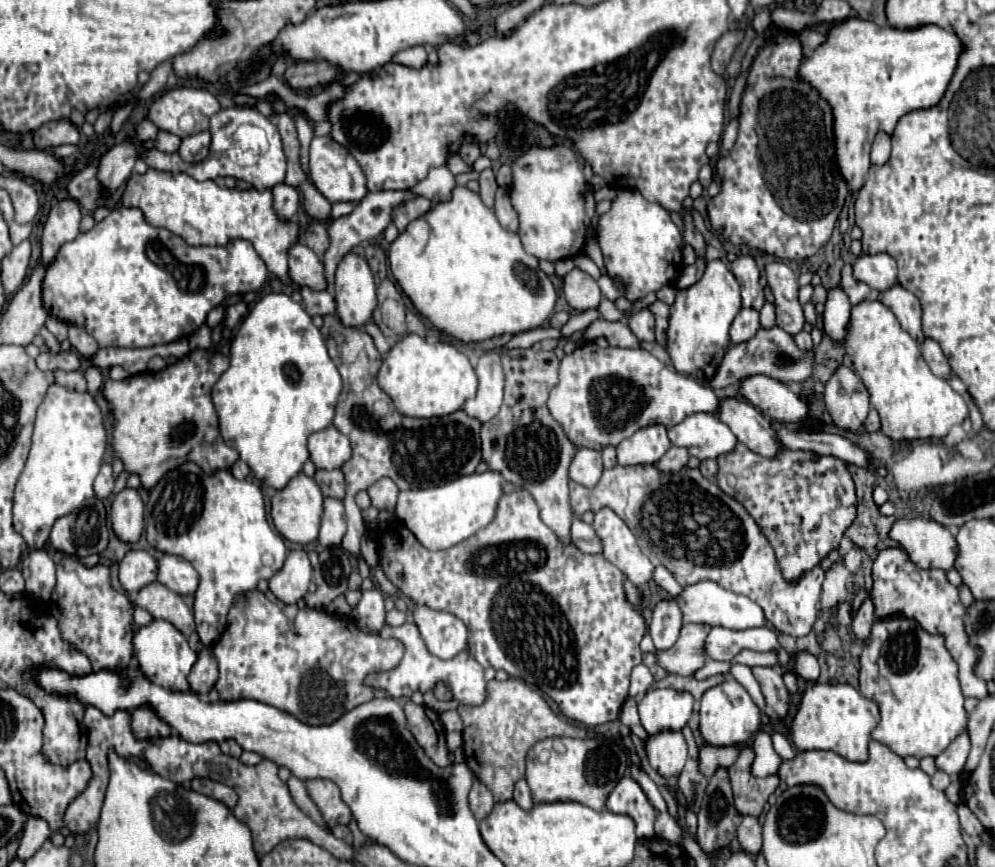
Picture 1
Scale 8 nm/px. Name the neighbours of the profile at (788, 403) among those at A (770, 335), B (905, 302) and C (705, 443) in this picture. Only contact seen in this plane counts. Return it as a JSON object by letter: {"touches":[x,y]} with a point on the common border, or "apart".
{"A":{"touches":[765,376]},"B":"apart","C":"apart"}

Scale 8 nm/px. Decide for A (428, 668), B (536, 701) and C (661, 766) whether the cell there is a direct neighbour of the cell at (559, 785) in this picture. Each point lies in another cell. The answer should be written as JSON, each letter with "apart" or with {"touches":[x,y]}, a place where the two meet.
{"A":"apart","B":{"touches":[546,738]},"C":"apart"}

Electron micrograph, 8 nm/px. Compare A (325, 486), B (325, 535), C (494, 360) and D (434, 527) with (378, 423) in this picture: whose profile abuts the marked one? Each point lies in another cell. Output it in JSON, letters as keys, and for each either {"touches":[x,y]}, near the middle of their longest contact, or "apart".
{"A":{"touches":[343,483]},"B":{"touches":[346,521]},"C":{"touches":[472,416]},"D":{"touches":[440,484]}}

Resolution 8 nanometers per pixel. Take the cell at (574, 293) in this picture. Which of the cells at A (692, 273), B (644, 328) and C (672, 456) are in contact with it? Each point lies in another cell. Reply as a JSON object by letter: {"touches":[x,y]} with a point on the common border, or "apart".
{"A":"apart","B":"apart","C":"apart"}

